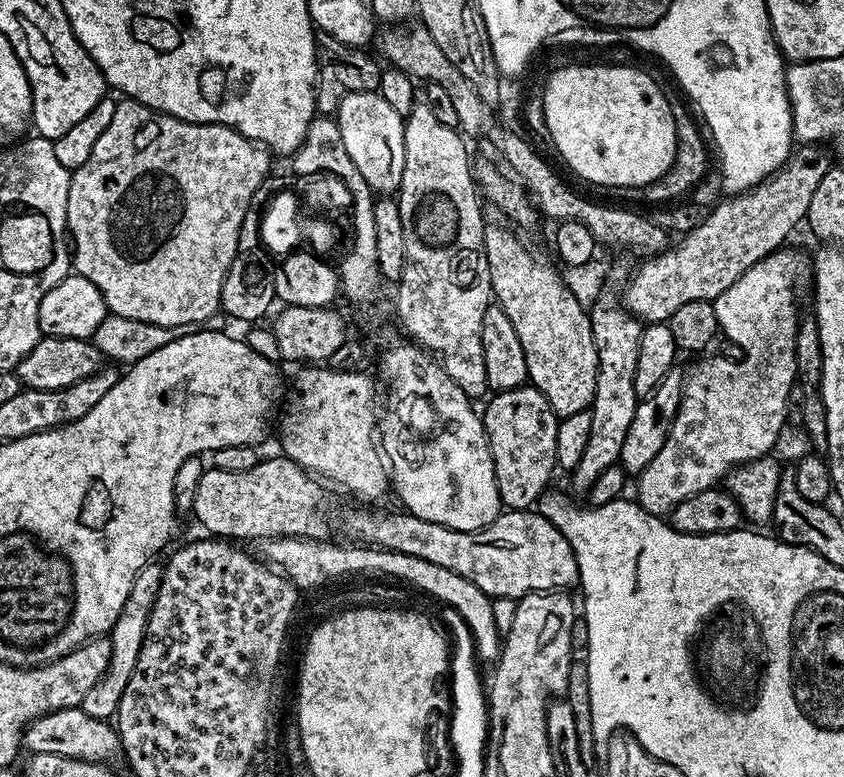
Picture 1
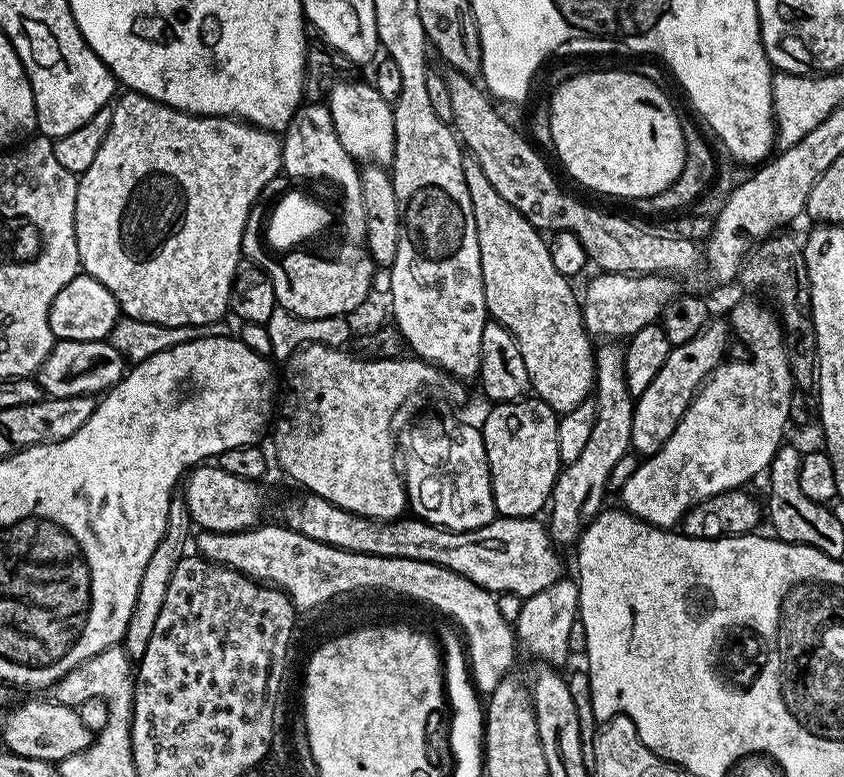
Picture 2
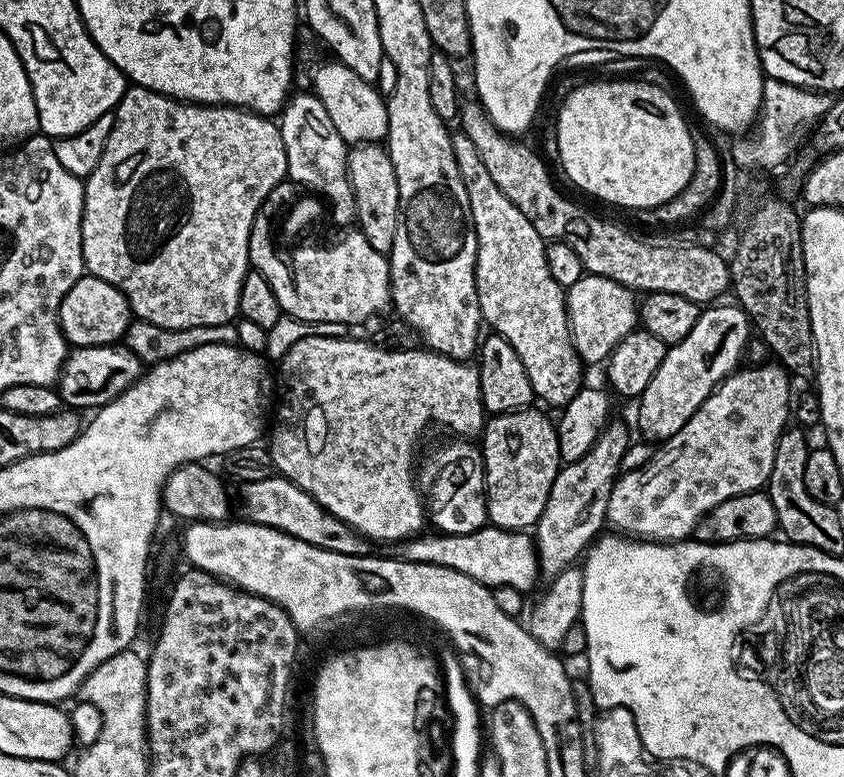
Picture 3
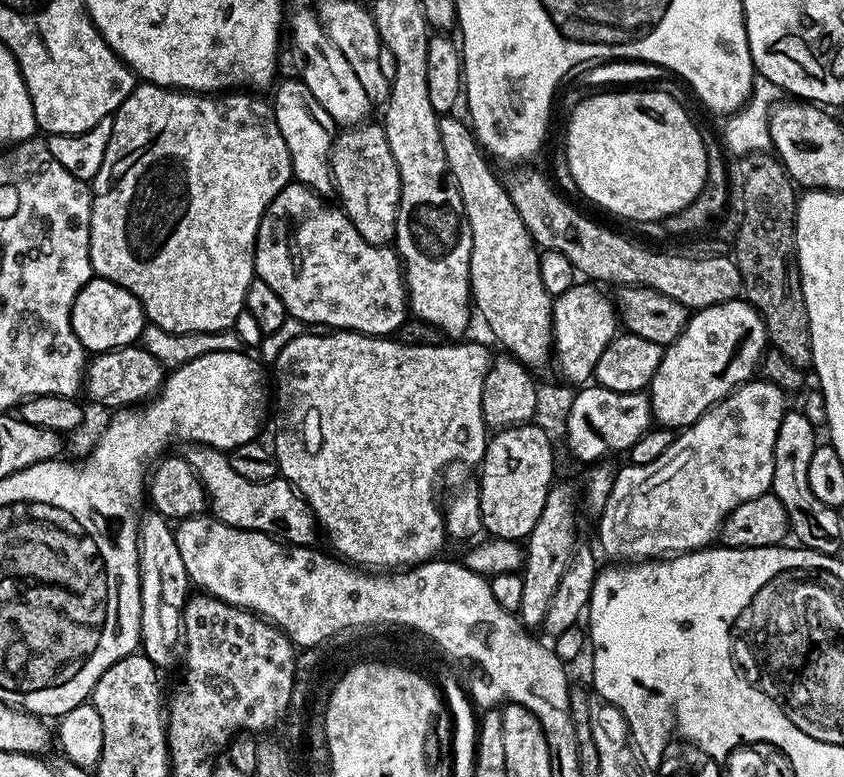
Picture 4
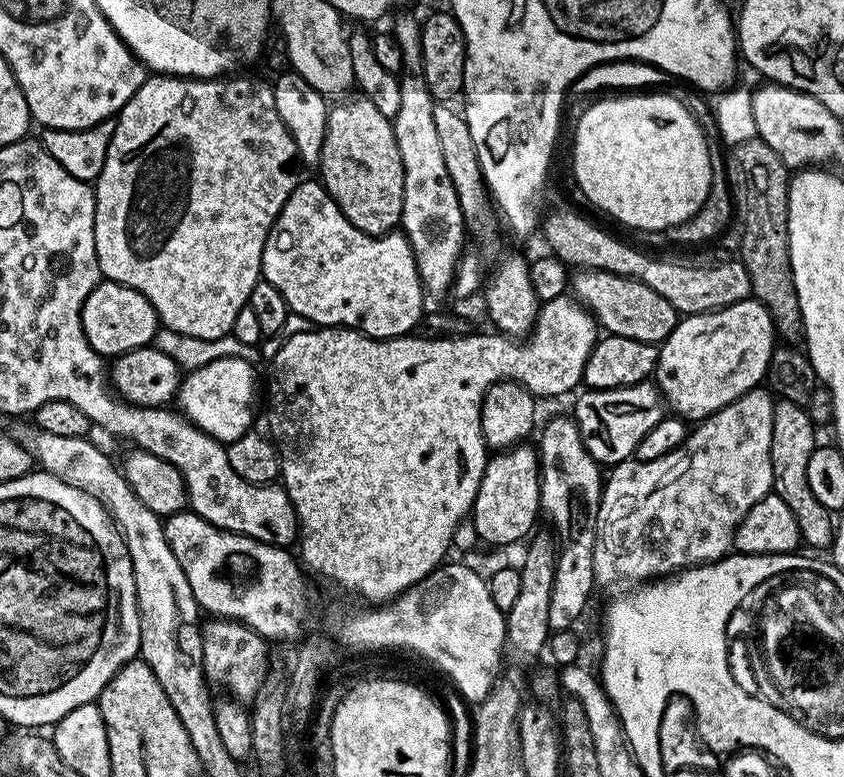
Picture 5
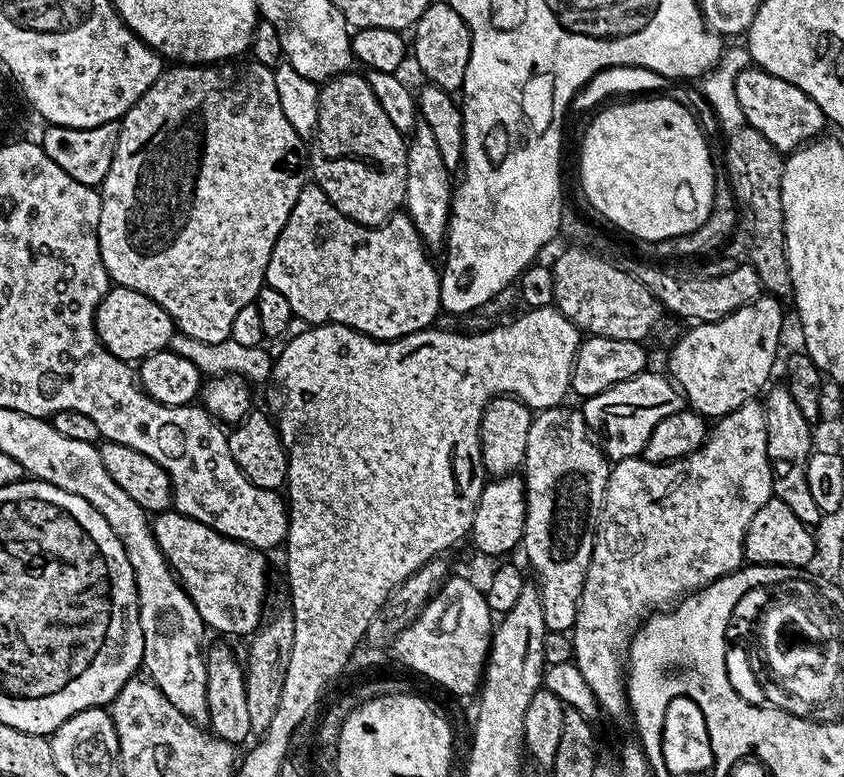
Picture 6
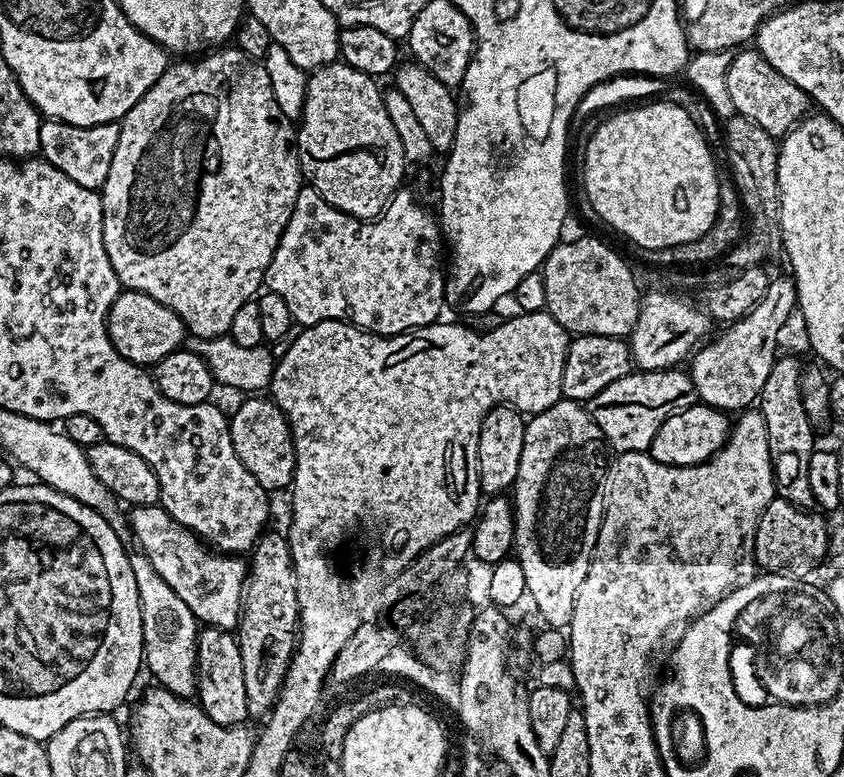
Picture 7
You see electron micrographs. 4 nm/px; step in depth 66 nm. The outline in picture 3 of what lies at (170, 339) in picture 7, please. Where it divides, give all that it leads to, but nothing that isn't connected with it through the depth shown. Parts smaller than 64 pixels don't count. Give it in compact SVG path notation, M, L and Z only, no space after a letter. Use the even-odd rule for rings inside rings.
M85 274L78 282L74 282L60 303L60 329L69 345L77 348L123 341L133 319L132 308L126 297L117 288L110 286L110 282L102 282L102 278L91 274Z

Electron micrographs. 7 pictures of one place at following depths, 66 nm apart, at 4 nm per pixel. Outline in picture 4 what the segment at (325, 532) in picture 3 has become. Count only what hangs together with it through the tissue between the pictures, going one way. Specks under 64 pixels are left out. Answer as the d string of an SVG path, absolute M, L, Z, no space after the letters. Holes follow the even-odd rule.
M198 444L187 450L187 462L202 482L204 493L208 495L211 515L215 519L235 528L245 528L247 532L274 536L285 544L312 546L317 543L318 525L312 507L304 503L287 480L277 478L266 482L250 482L235 472L234 466L230 466L227 455L221 449Z

